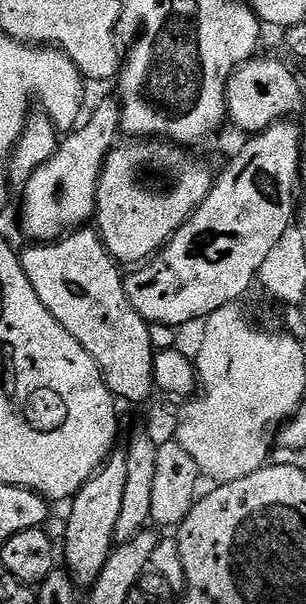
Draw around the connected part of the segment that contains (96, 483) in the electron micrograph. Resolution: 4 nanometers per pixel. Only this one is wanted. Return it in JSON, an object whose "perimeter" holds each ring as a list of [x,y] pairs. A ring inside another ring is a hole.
{"perimeter":[[[115,452],[107,458],[105,464],[93,474],[80,492],[75,494],[69,503],[70,514],[65,515],[67,522],[67,536],[64,541],[66,548],[65,569],[70,571],[74,585],[79,588],[89,588],[96,584],[104,564],[110,558],[114,549],[114,533],[116,532],[116,519],[120,517],[120,507],[124,500],[124,487],[128,480],[128,464],[126,455]]]}

